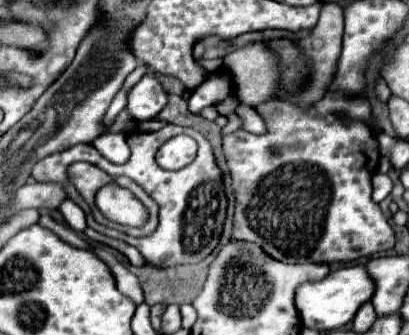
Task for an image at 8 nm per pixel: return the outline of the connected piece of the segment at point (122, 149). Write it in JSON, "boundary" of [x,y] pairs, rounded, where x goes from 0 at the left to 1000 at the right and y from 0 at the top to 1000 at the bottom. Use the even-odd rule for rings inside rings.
{"boundary":[[[259,394],[254,406],[244,406],[230,424],[230,442],[279,490],[303,490],[320,463],[318,442],[308,430],[308,412],[298,400]]]}

